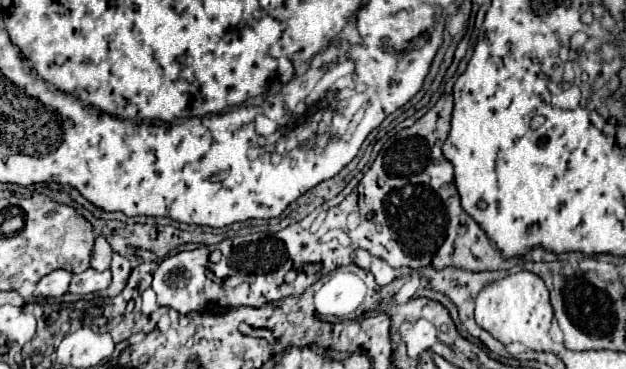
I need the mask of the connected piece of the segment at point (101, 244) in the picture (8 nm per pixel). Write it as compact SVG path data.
M96 236L94 240L94 248L92 248L92 268L94 270L106 270L110 268L110 260L112 260L112 246L108 246L108 240L104 236Z

